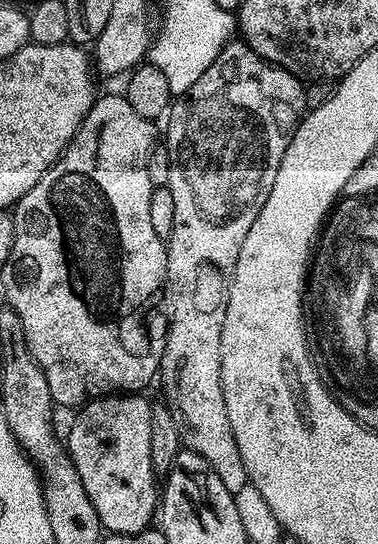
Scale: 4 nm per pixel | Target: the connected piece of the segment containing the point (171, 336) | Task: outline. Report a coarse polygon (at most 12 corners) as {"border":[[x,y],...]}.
{"border":[[234,38],[167,113],[159,384],[237,493],[229,281],[306,85]]}

